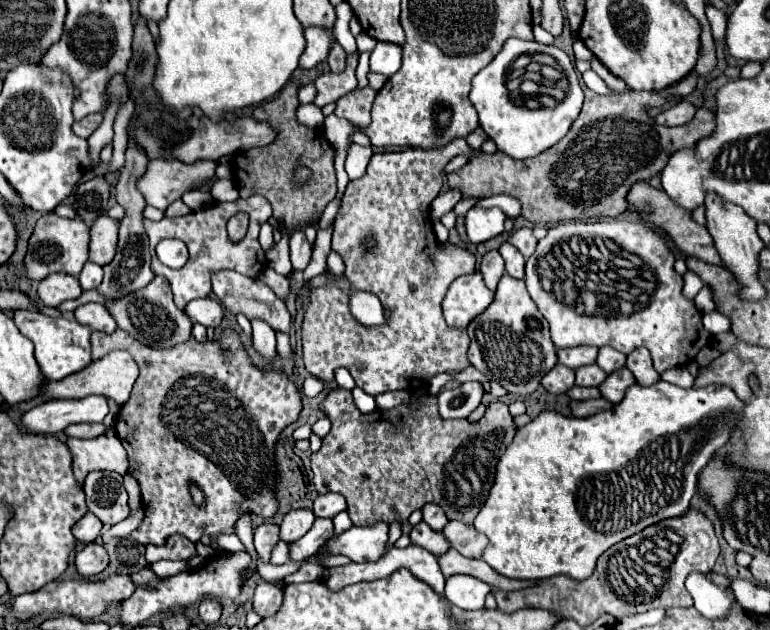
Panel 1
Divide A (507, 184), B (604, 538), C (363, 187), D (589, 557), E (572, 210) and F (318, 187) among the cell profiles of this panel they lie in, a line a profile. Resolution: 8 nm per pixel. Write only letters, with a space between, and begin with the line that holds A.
A E
B D
C
F

